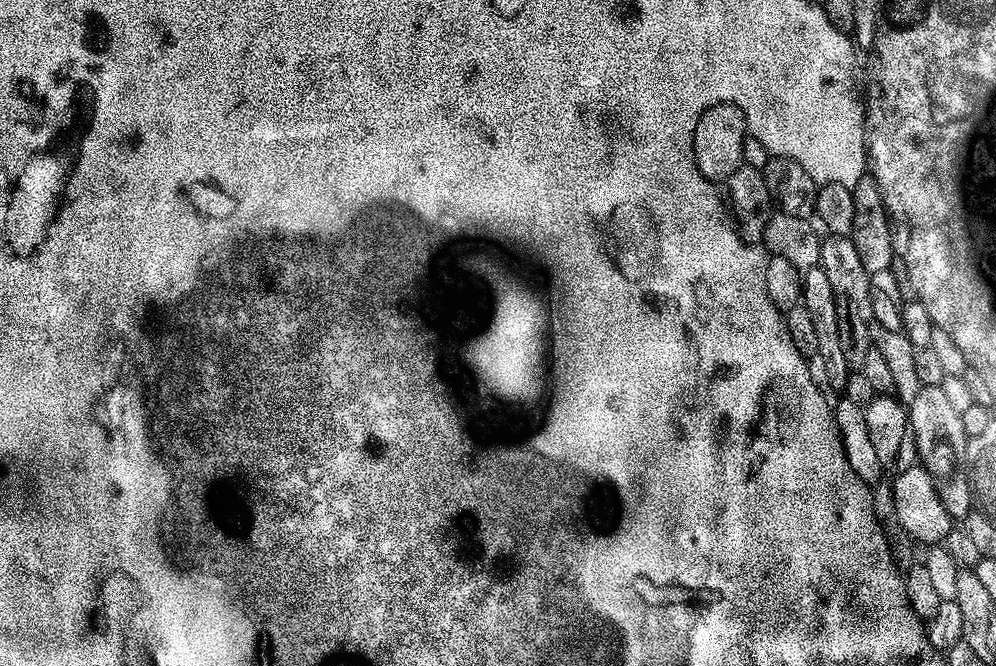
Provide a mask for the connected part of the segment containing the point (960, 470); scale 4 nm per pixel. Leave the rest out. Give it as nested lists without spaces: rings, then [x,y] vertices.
[[[939,384],[921,386],[918,398],[908,404],[908,417],[914,430],[919,463],[935,480],[937,492],[950,516],[963,518],[974,508],[974,495],[969,487],[968,473],[964,470],[970,428],[964,425],[964,420],[946,389]]]

